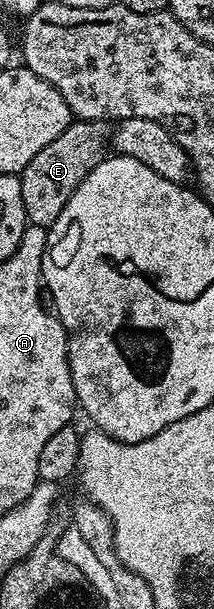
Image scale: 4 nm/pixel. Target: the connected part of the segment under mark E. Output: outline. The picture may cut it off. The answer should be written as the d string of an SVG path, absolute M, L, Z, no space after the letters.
M78 119L72 120L71 125L65 127L65 131L61 131L61 135L57 135L57 139L53 139L53 143L41 147L41 151L37 151L37 155L33 155L33 159L29 159L29 163L22 173L18 174L21 183L21 203L25 203L25 215L28 222L32 225L50 227L57 219L57 215L61 215L61 211L65 211L65 203L69 203L73 191L77 191L77 187L81 187L85 175L89 175L89 171L93 171L93 167L97 167L100 161L104 160L108 149L108 122L81 121Z

